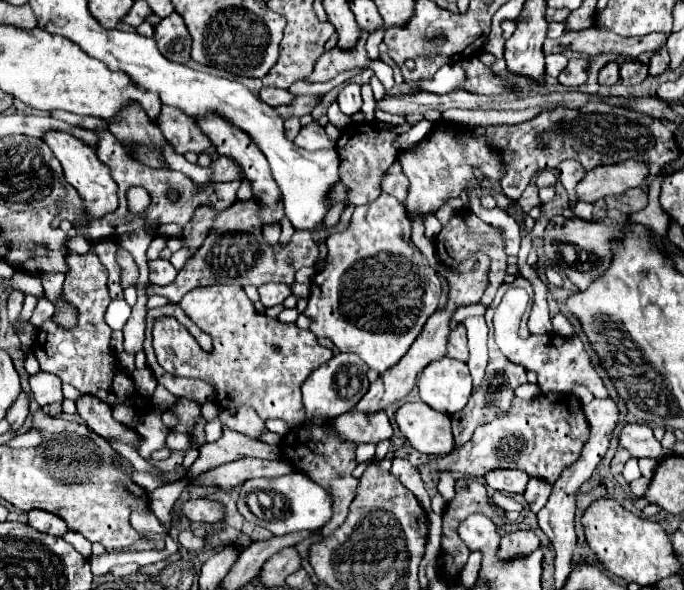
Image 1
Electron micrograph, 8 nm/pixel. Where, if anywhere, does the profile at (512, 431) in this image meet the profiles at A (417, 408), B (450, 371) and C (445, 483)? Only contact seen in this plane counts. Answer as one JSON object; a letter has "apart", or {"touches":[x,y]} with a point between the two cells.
{"A":{"touches":[445,454]},"B":"apart","C":{"touches":[444,471]}}

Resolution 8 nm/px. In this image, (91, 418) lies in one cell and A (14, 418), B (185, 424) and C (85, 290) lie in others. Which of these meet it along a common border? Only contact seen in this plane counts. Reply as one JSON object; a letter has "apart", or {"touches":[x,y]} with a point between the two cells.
{"A":"apart","B":"apart","C":{"touches":[98,398]}}

